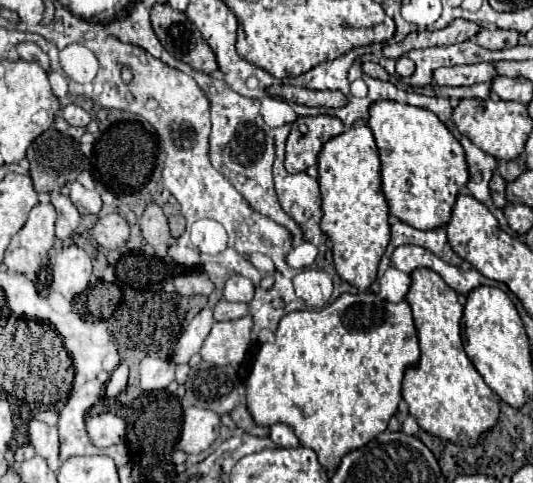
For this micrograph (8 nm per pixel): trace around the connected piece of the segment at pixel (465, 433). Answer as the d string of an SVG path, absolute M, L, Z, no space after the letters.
M418 269L412 273L406 301L412 307L420 339L420 365L408 369L402 383L402 397L408 403L410 415L416 417L422 431L442 441L474 447L478 445L478 439L498 423L500 399L484 383L482 375L464 353L460 329L464 305L456 291L452 291L444 279L430 269Z

